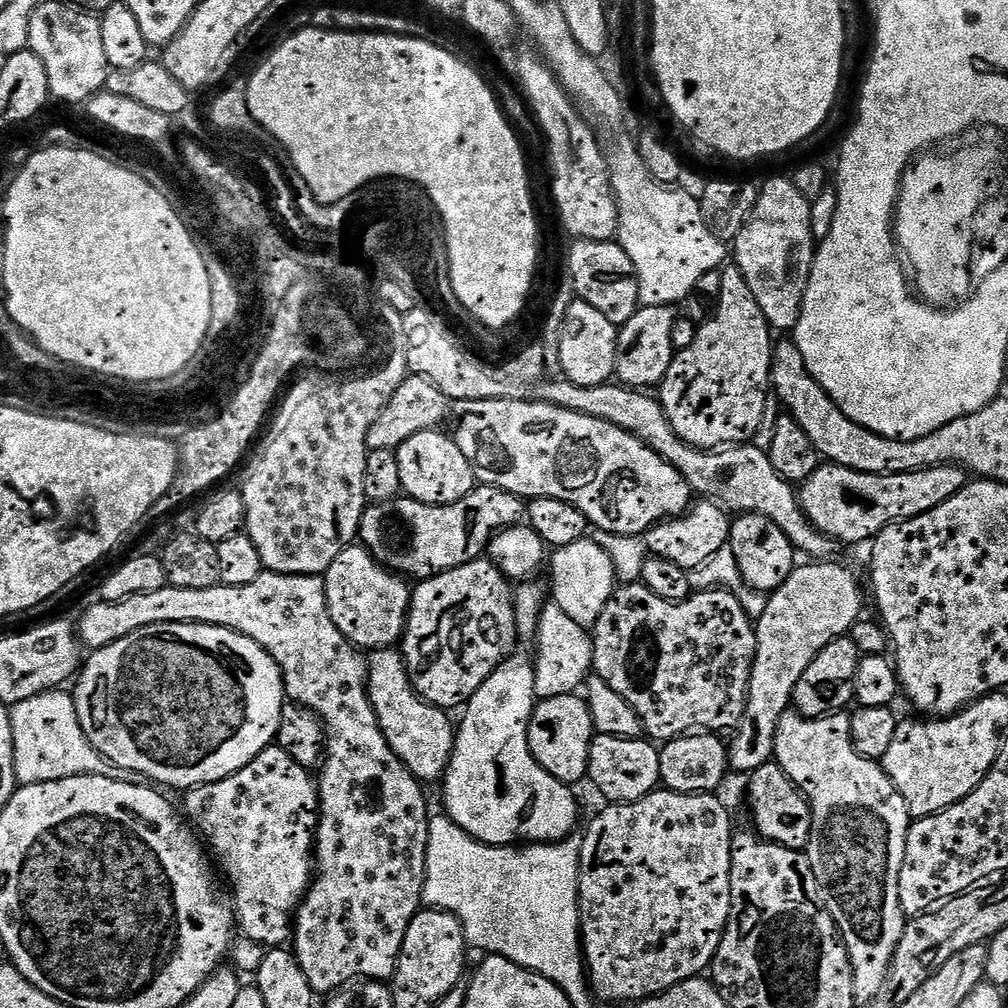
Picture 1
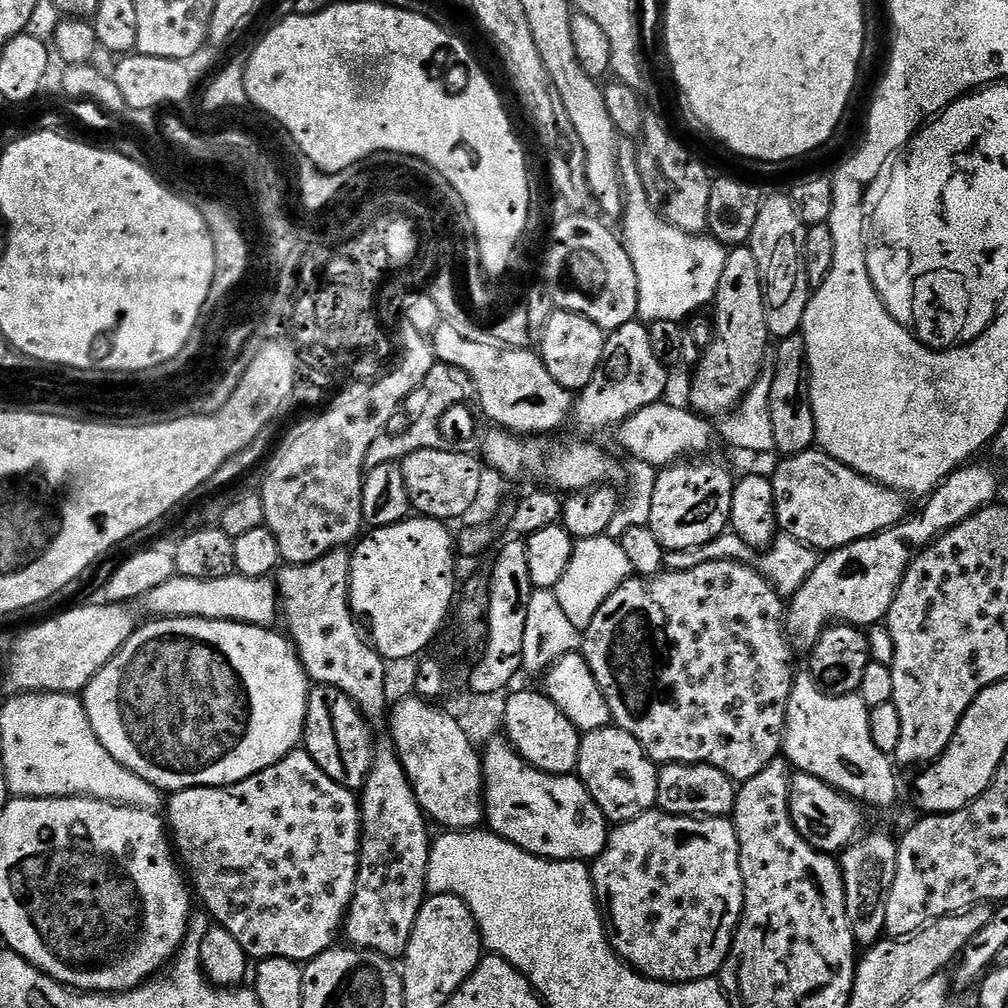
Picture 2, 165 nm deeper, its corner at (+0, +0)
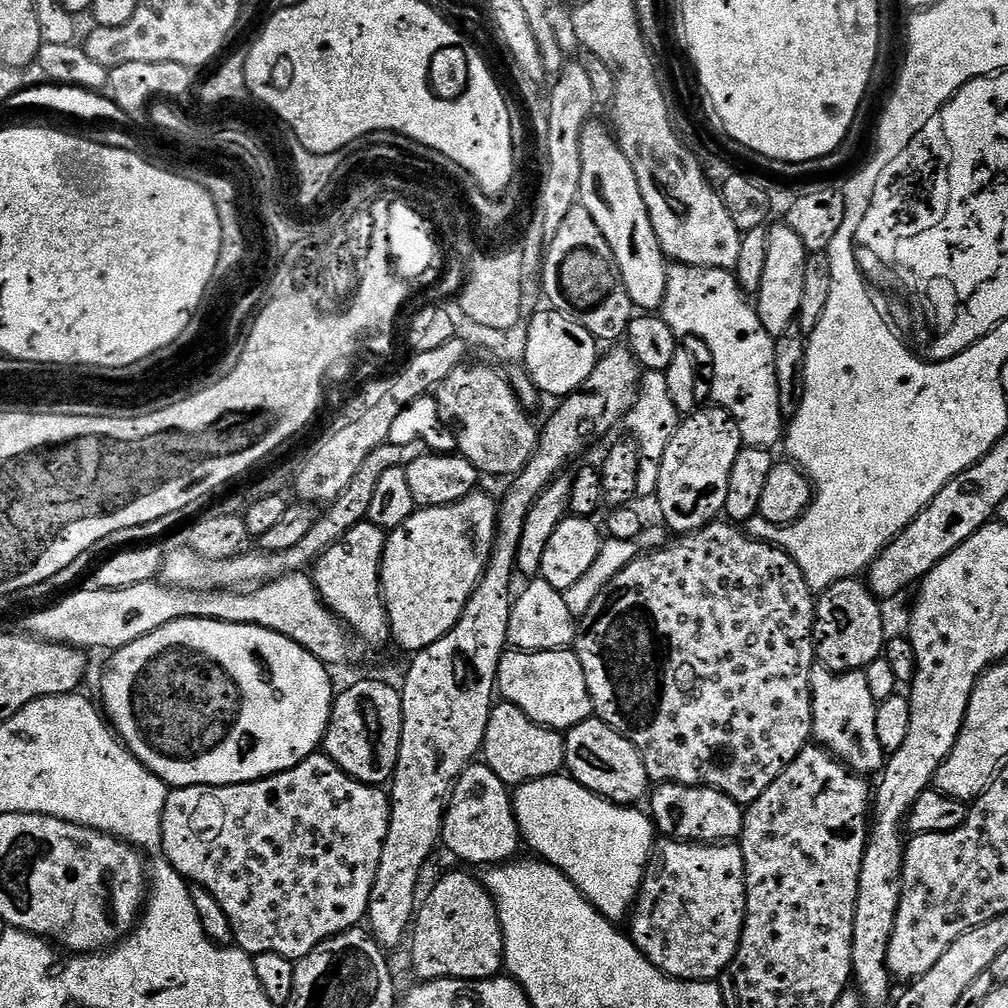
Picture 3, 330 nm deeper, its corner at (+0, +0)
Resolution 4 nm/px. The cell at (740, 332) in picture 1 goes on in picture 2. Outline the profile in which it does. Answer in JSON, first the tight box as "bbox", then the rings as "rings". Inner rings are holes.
{"bbox":[688,246,769,418],"rings":[[[747,246],[731,249],[726,258],[726,267],[722,270],[722,279],[718,282],[714,309],[716,308],[716,341],[709,348],[703,349],[700,363],[695,365],[692,376],[692,389],[688,396],[692,399],[691,407],[705,418],[723,418],[735,412],[744,396],[752,389],[754,382],[760,377],[761,368],[765,367],[764,355],[769,355],[768,323],[764,309],[764,291],[762,290],[762,274],[758,274],[758,262],[754,259],[752,249]]]}

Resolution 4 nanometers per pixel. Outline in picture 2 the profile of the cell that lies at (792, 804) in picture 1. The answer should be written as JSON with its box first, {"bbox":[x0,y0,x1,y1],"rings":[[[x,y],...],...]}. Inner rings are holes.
{"bbox":[788,772,865,854],"rings":[[[796,772],[793,775],[788,805],[798,834],[802,834],[802,838],[806,838],[806,842],[819,852],[839,854],[865,831],[865,809],[857,801],[834,786],[822,782],[822,778],[814,778],[805,772]]]}

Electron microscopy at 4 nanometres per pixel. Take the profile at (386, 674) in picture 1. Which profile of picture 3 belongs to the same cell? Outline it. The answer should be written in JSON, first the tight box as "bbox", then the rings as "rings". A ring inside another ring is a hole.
{"bbox":[440,762,522,866],"rings":[[[473,762],[468,765],[467,770],[461,774],[455,784],[452,785],[452,795],[448,798],[448,808],[444,811],[444,825],[440,831],[440,839],[443,847],[448,847],[454,855],[460,860],[465,860],[468,864],[484,864],[483,866],[495,866],[498,864],[506,864],[510,860],[517,859],[519,848],[522,848],[522,837],[520,834],[520,827],[516,821],[516,815],[512,809],[513,793],[510,791],[509,785],[502,782],[502,778],[498,778],[498,774],[494,774],[494,770],[490,770],[490,766],[483,762]]]}

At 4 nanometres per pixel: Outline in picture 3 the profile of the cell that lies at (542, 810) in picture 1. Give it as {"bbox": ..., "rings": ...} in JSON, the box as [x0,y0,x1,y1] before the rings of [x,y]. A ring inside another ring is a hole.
{"bbox":[512,774,654,922],"rings":[[[557,774],[531,780],[519,785],[512,798],[512,809],[520,827],[520,834],[525,845],[533,848],[535,855],[545,864],[552,864],[589,902],[613,922],[627,921],[634,907],[634,901],[640,895],[644,881],[644,871],[652,856],[654,847],[654,825],[647,815],[644,816],[636,806],[614,804],[603,796],[584,788],[578,781],[567,774]]]}

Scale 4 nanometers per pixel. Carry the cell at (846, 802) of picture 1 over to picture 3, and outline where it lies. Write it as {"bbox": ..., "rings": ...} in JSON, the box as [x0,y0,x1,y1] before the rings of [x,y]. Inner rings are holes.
{"bbox":[812,666,886,774],"rings":[[[823,666],[812,670],[812,734],[819,747],[828,749],[841,764],[857,774],[879,773],[886,753],[878,742],[877,701],[870,694],[864,672],[832,672]]]}

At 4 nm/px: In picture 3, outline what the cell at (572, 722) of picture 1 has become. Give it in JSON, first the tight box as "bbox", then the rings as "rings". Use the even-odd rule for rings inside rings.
{"bbox":[482,702,565,786],"rings":[[[500,702],[493,707],[490,722],[486,726],[482,760],[509,786],[555,776],[565,767],[564,736],[557,729],[547,728],[526,718],[518,706]]]}

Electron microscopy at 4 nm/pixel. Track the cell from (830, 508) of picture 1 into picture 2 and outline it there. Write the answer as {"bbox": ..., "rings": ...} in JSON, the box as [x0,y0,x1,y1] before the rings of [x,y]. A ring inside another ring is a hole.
{"bbox":[770,450,909,554],"rings":[[[809,450],[781,459],[780,462],[776,473],[771,473],[770,476],[774,486],[774,506],[780,523],[779,531],[783,535],[792,536],[806,548],[827,554],[834,548],[845,548],[856,540],[865,540],[868,536],[885,532],[909,515],[909,501],[905,493],[896,492],[893,488],[887,488],[877,480],[870,479],[869,476],[858,474],[850,466],[838,462],[823,450]]]}

